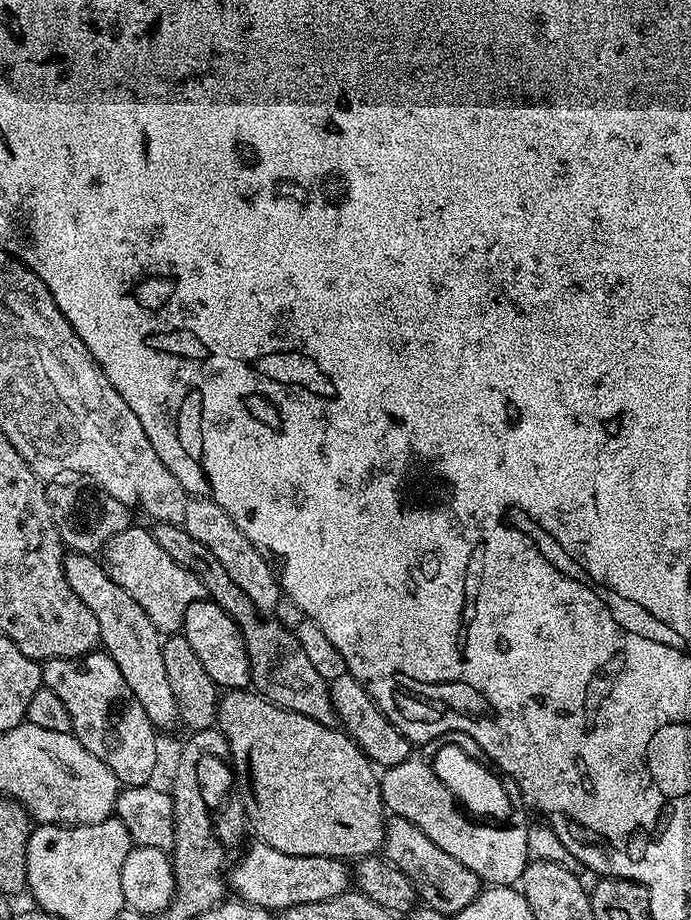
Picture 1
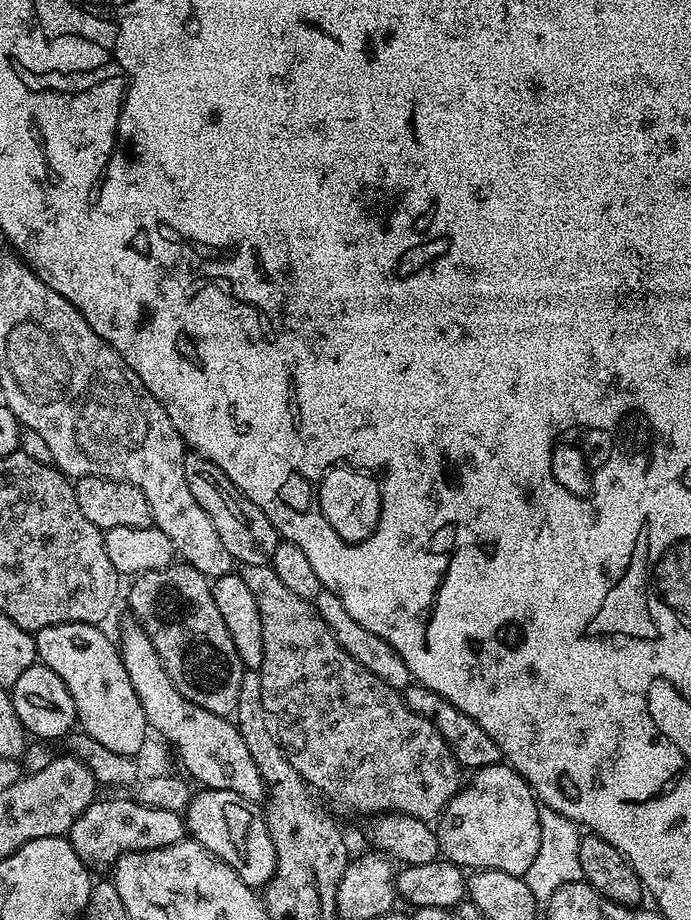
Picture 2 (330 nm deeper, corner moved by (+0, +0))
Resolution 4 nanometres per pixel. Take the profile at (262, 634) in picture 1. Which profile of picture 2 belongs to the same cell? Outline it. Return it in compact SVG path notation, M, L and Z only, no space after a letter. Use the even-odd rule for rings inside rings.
M246 564L238 575L250 586L254 602L258 602L258 614L262 614L264 661L258 669L262 678L262 704L269 717L285 716L296 726L295 732L282 740L290 766L321 797L324 795L330 803L348 812L361 812L367 818L395 814L435 821L462 787L460 764L439 730L422 714L411 712L397 689L386 686L382 678L370 674L366 666L350 658L338 646L338 638L330 634L330 626L322 622L315 603L298 598L274 574L271 564Z

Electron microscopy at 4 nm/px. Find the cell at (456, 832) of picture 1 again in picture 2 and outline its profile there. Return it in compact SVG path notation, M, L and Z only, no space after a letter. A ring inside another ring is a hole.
M507 762L475 769L471 776L472 781L461 787L438 817L434 831L440 843L440 856L465 870L502 870L502 874L525 876L537 857L541 841L541 827L537 823L541 805L535 792Z

